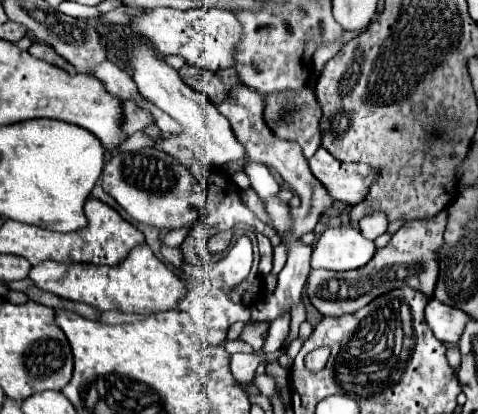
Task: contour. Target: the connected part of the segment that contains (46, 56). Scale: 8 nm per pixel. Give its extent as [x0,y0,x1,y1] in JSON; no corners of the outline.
[27,43,73,73]

